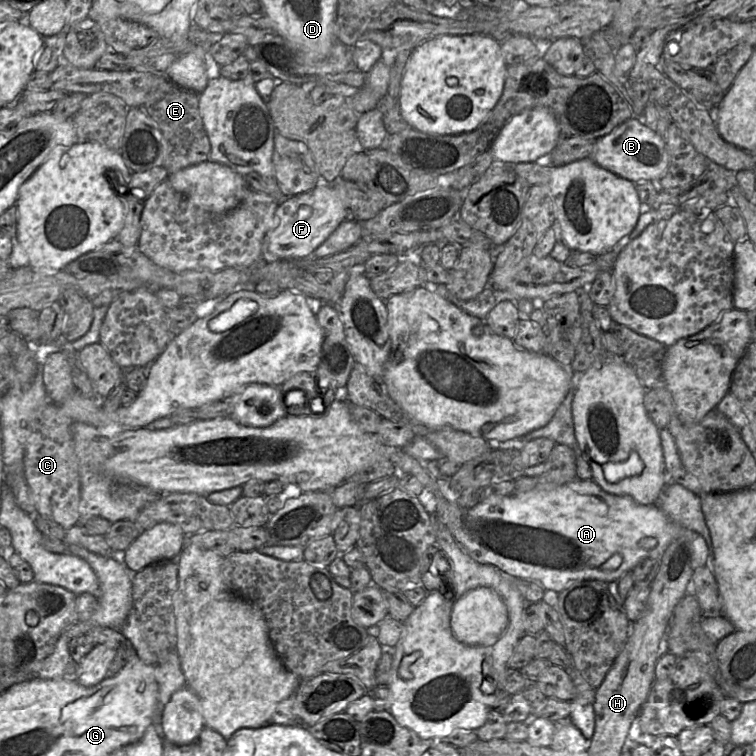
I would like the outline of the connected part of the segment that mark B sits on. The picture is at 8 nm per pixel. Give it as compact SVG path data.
M636 117L598 138L591 158L600 167L633 183L658 182L666 174L670 161L665 139Z

